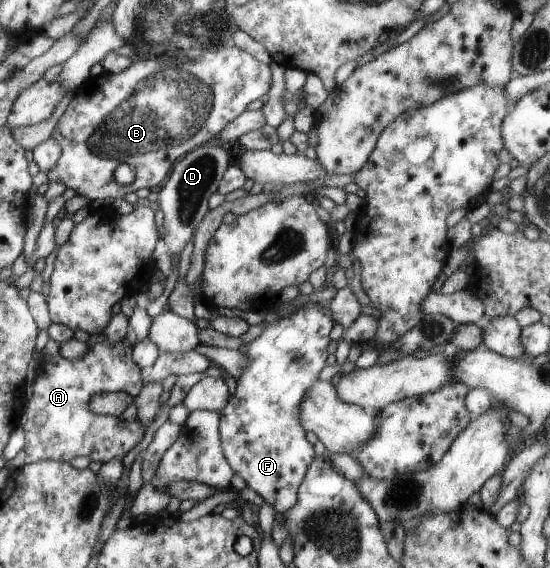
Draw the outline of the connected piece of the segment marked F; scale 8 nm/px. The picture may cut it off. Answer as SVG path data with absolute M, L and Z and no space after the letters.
M305 303L296 311L266 323L256 338L247 343L248 361L235 380L235 393L218 413L221 447L232 473L238 473L276 512L283 513L295 505L298 485L314 458L313 446L305 440L306 431L300 426L300 403L307 389L317 380L319 370L326 365L329 330L333 324L327 304L320 303Z

